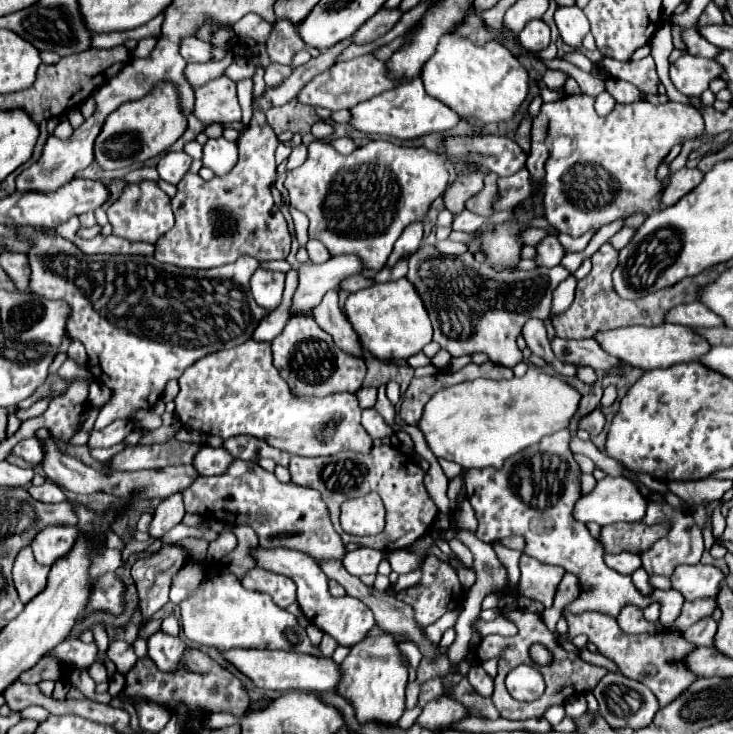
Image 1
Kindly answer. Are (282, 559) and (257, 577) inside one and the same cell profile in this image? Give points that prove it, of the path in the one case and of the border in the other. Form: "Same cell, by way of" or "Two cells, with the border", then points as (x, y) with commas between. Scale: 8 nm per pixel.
Two cells, with the border (256, 566), (261, 566), (263, 569), (268, 569), (293, 579), (296, 585), (297, 602)

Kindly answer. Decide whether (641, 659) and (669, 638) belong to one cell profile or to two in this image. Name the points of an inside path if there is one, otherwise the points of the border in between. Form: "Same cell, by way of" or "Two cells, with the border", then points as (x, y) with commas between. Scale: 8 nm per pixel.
Same cell, by way of (646, 644)

